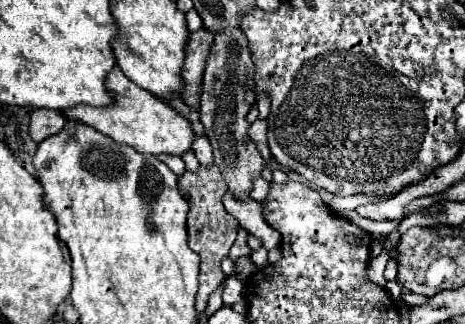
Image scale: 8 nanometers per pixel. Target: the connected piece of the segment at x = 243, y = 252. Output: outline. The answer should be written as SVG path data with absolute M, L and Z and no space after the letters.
M239 225L237 238L235 243L230 249L229 257L232 260L236 260L242 256L246 256L250 254L251 254L251 249L247 244L247 232L241 225Z

